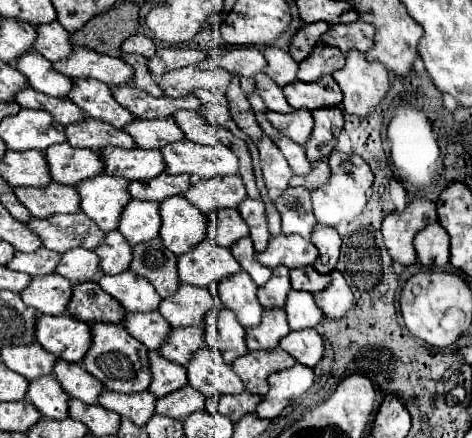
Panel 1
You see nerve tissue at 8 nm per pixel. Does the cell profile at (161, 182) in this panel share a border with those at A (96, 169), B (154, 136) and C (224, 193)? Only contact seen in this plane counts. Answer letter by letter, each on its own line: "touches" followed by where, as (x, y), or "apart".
A: apart
B: apart
C: touches (189, 187)

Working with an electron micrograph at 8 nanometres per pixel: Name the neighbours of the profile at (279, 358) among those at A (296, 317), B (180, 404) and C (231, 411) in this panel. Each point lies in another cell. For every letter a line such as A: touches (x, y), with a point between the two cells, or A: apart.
A: apart
B: apart
C: touches (254, 394)

